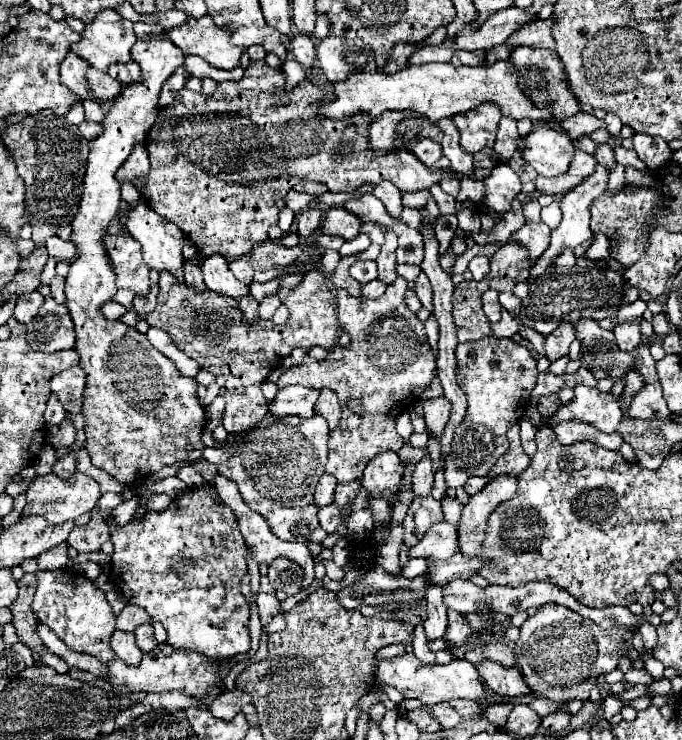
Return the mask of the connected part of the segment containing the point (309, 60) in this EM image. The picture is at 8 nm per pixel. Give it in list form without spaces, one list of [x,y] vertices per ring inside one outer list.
[[[305,34],[293,36],[291,52],[293,52],[295,60],[307,68],[311,68],[315,64],[315,42],[311,36],[305,36]]]

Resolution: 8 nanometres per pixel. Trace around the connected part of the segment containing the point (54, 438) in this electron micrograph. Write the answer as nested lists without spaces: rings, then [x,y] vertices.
[[[65,418],[65,420],[59,424],[57,432],[47,438],[47,444],[53,446],[55,450],[57,450],[57,448],[69,448],[73,442],[75,442],[75,428],[73,428],[73,422],[71,422],[69,418]]]

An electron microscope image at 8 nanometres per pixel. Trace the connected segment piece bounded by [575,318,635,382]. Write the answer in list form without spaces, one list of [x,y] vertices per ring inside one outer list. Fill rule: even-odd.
[[[579,318],[575,322],[575,338],[581,342],[581,362],[593,372],[597,380],[619,380],[633,368],[633,356],[617,348],[611,330],[603,330],[591,318]]]

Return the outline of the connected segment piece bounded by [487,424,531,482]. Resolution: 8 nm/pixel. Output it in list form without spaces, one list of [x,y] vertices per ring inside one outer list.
[[[513,424],[507,430],[509,438],[509,450],[501,456],[501,460],[495,462],[493,470],[487,474],[487,482],[495,480],[497,476],[519,476],[529,466],[529,456],[523,452],[521,440],[519,440],[519,424]]]

